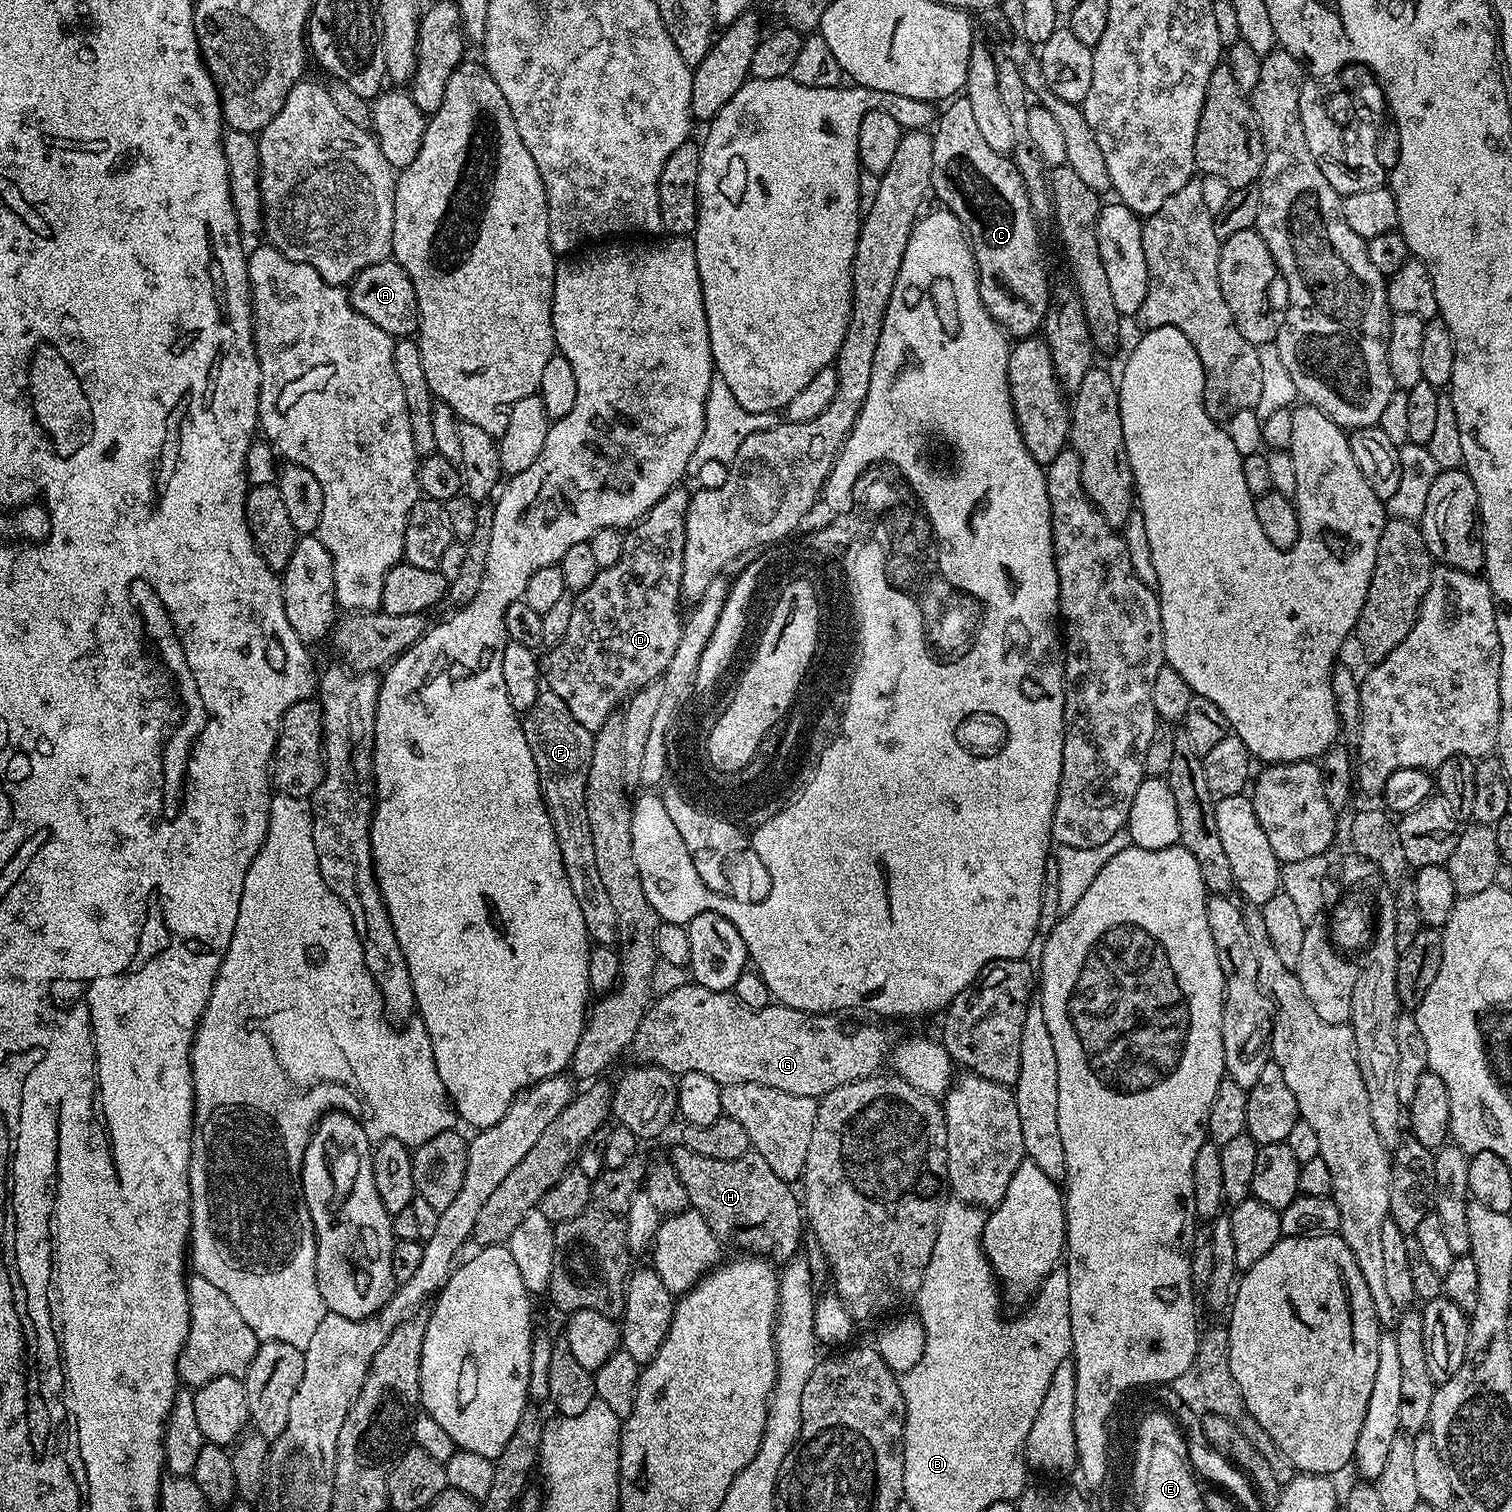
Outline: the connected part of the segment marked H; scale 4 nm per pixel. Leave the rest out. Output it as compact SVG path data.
M677 1146L670 1153L672 1165L680 1171L682 1182L688 1191L689 1205L695 1211L704 1215L704 1221L712 1228L712 1233L718 1238L724 1236L744 1235L744 1244L749 1253L763 1254L765 1257L780 1256L784 1248L789 1248L789 1253L797 1253L800 1246L800 1227L805 1227L806 1220L802 1215L802 1204L792 1193L793 1185L787 1180L778 1178L774 1170L770 1170L770 1162L766 1158L749 1154L737 1160L715 1160L694 1154L690 1149Z

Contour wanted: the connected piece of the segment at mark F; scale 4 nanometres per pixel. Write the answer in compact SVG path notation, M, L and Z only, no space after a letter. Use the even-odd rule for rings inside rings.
M547 690L541 691L534 706L523 713L522 723L526 742L534 754L540 790L550 814L550 822L554 826L564 869L578 898L578 906L582 906L586 930L597 945L615 945L618 940L618 925L614 905L606 895L602 878L598 878L598 866L594 862L594 842L590 838L590 826L586 818L586 778L590 774L594 733L586 730L586 726L582 726L582 722L578 722L574 714L570 714L566 702L562 702L558 694Z

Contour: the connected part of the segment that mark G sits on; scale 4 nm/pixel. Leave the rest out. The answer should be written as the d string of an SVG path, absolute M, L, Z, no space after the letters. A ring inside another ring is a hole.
M689 982L655 997L642 1018L642 1026L638 1026L631 1051L636 1052L640 1059L637 1061L664 1068L673 1074L706 1074L706 1078L714 1078L714 1082L721 1086L758 1082L762 1086L774 1086L774 1090L786 1090L786 1094L819 1098L830 1090L838 1090L838 1086L877 1075L881 1071L880 1063L886 1060L886 1052L884 1056L884 1048L880 1045L878 1025L860 1024L847 1032L836 1019L832 1014L803 1012L779 1002L769 1002L765 1008L751 1008L731 991L719 992Z

